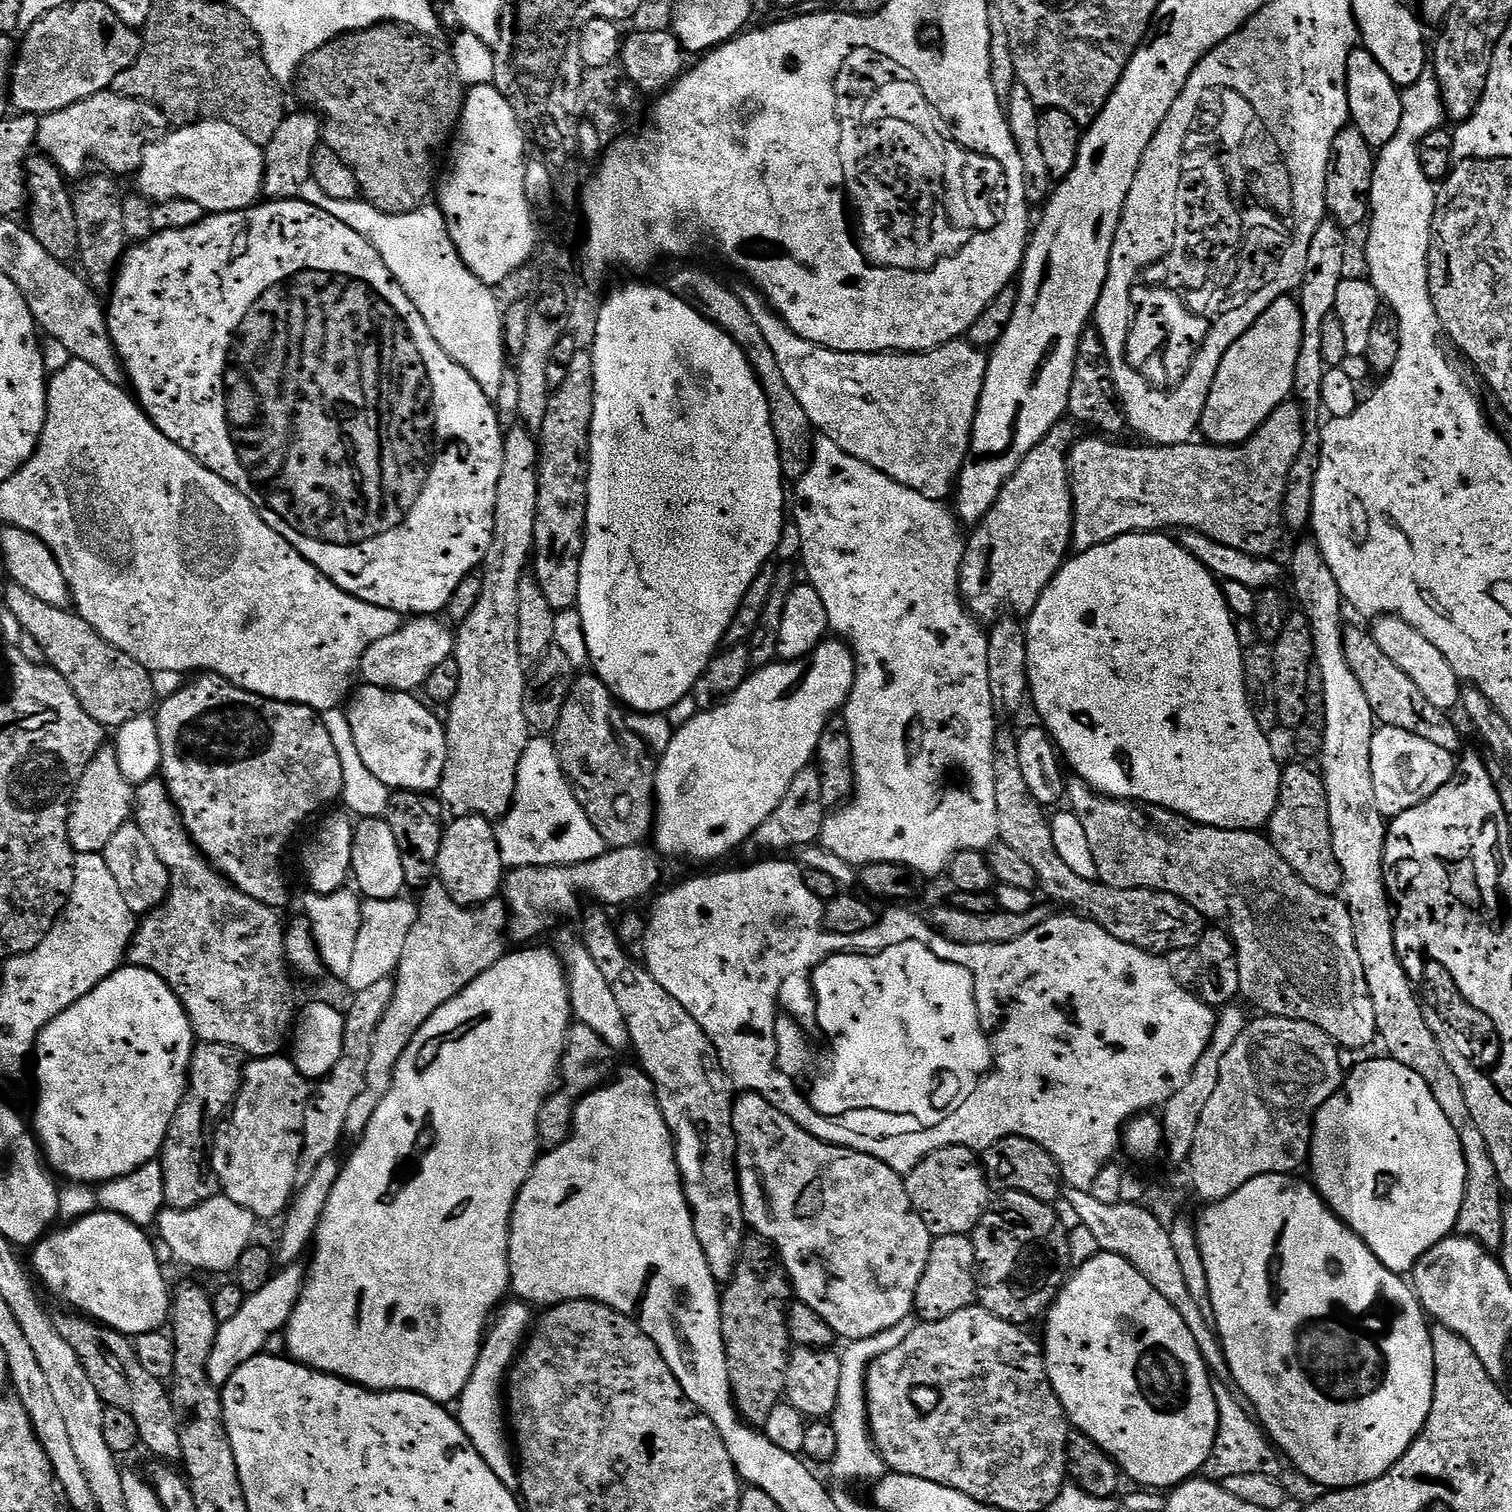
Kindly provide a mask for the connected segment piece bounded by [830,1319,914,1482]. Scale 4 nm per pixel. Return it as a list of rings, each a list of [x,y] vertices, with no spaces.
[[[911,1319],[898,1322],[890,1330],[882,1330],[882,1334],[874,1334],[874,1338],[862,1338],[843,1345],[844,1352],[839,1353],[842,1375],[838,1381],[838,1402],[830,1417],[837,1438],[837,1453],[834,1454],[830,1469],[840,1480],[869,1480],[875,1482],[885,1475],[886,1465],[876,1447],[872,1444],[872,1435],[868,1431],[868,1399],[866,1398],[866,1378],[868,1367],[883,1352],[890,1350],[899,1342],[901,1336],[910,1334],[914,1327]]]

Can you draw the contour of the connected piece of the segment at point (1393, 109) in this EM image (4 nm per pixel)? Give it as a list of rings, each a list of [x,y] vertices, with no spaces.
[[[1362,46],[1353,48],[1346,62],[1346,94],[1348,95],[1348,118],[1351,127],[1366,138],[1368,145],[1374,150],[1382,149],[1398,131],[1402,121],[1401,89],[1390,82],[1390,74],[1374,62],[1374,54],[1370,54]]]

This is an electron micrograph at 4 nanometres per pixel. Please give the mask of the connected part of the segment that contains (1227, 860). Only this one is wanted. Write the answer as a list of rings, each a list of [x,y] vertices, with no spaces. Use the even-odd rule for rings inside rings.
[[[1072,778],[1066,784],[1066,800],[1070,805],[1071,812],[1076,815],[1078,822],[1090,841],[1090,851],[1094,854],[1094,866],[1098,866],[1098,879],[1106,886],[1114,886],[1122,890],[1131,888],[1149,888],[1159,892],[1169,892],[1178,898],[1182,898],[1194,910],[1198,910],[1201,918],[1217,925],[1226,926],[1226,931],[1232,937],[1232,945],[1236,947],[1236,969],[1238,970],[1238,982],[1240,983],[1240,996],[1248,999],[1256,1008],[1261,1008],[1261,1013],[1269,1016],[1281,1016],[1287,1020],[1301,1020],[1310,1022],[1310,1026],[1318,1026],[1331,1040],[1341,1049],[1368,1048],[1377,1043],[1376,1019],[1374,1018],[1374,1002],[1370,998],[1370,990],[1366,986],[1366,974],[1362,970],[1362,958],[1358,958],[1358,946],[1354,942],[1354,926],[1352,915],[1348,912],[1348,905],[1343,899],[1336,896],[1327,896],[1314,886],[1306,886],[1302,878],[1290,867],[1278,854],[1278,850],[1272,845],[1267,835],[1256,830],[1242,828],[1215,828],[1209,824],[1200,824],[1189,816],[1180,816],[1168,808],[1144,807],[1131,800],[1113,800],[1111,796],[1101,796],[1099,792],[1092,791],[1086,781]]]

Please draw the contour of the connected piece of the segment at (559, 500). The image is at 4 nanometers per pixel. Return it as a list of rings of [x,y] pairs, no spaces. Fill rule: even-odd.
[[[578,350],[570,358],[566,379],[548,398],[546,418],[538,433],[538,506],[534,522],[534,559],[531,571],[542,594],[553,610],[572,610],[577,607],[578,582],[580,581],[580,556],[584,552],[584,533],[588,522],[588,451],[592,445],[592,415],[594,414],[594,366],[588,350]]]

